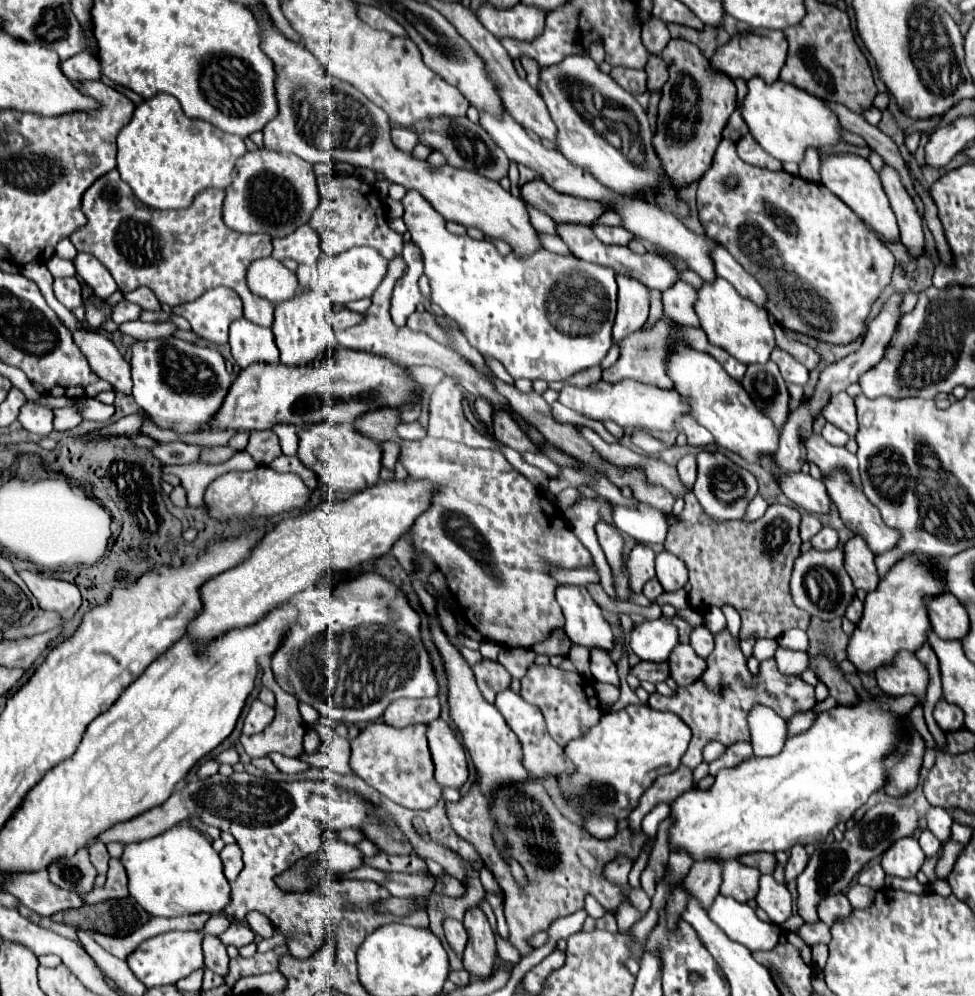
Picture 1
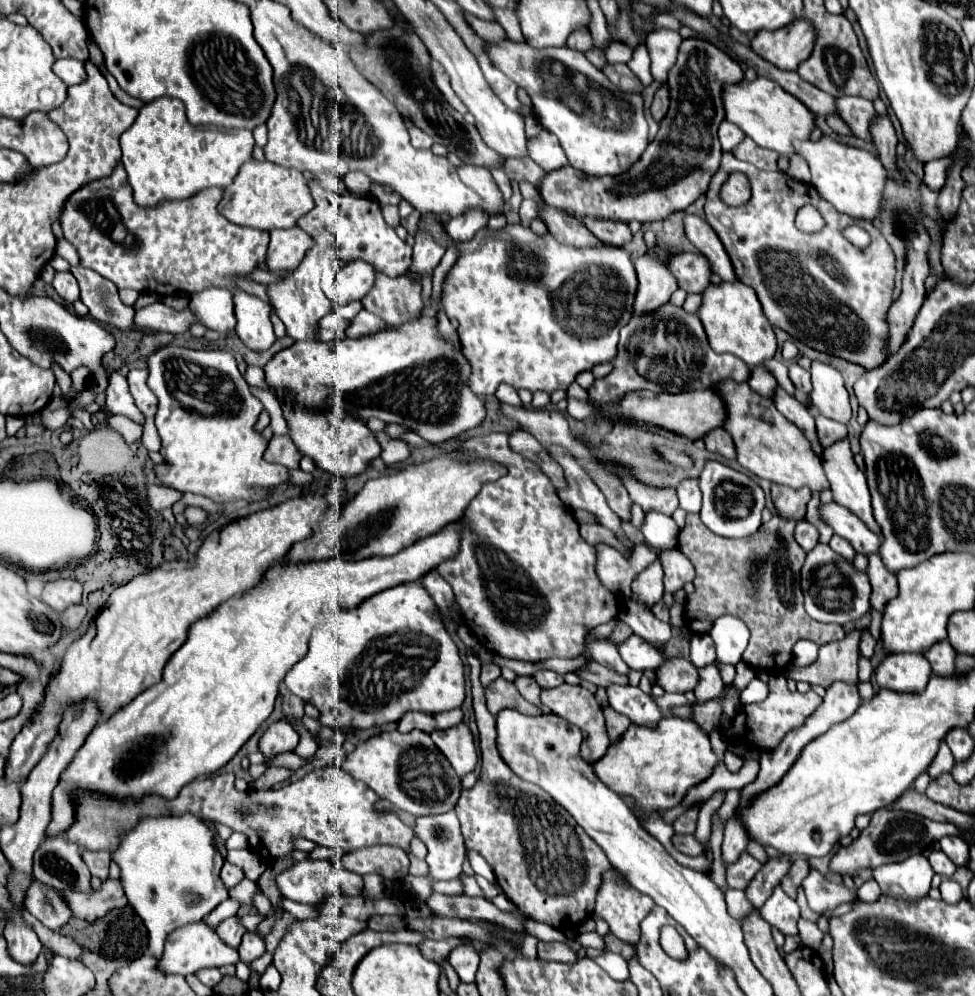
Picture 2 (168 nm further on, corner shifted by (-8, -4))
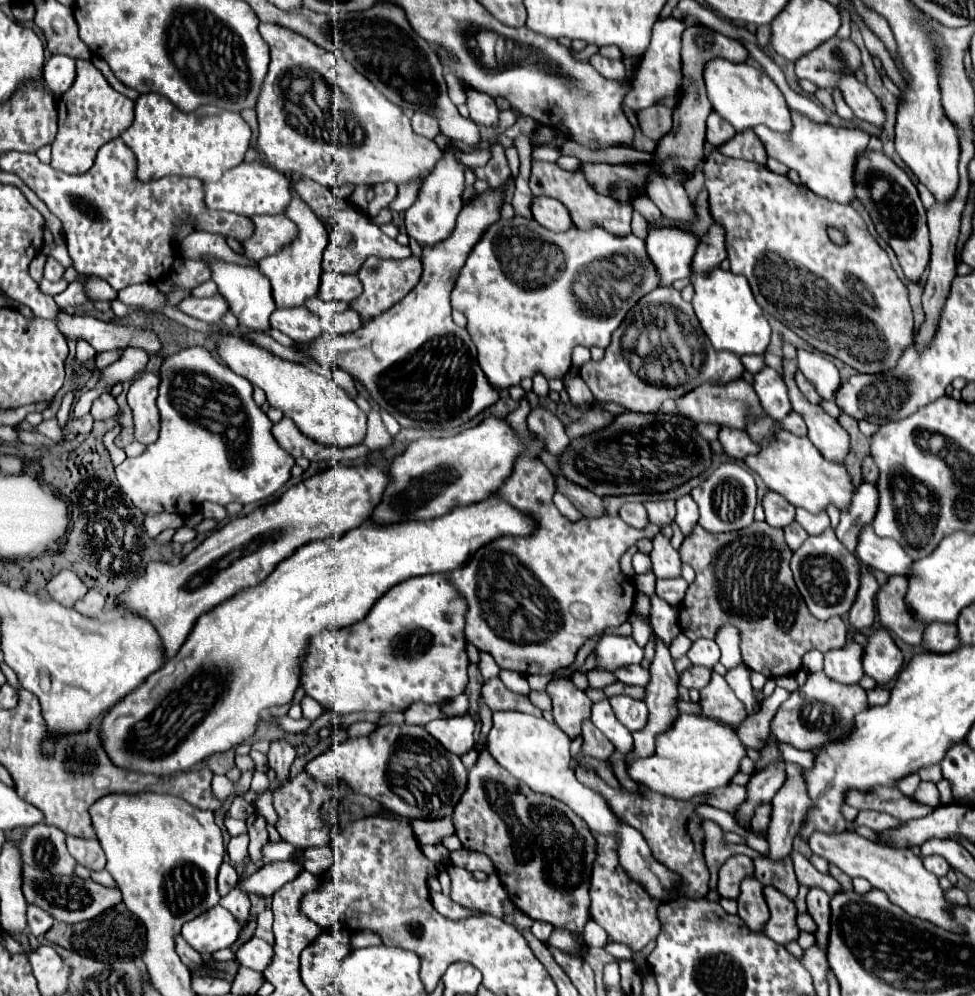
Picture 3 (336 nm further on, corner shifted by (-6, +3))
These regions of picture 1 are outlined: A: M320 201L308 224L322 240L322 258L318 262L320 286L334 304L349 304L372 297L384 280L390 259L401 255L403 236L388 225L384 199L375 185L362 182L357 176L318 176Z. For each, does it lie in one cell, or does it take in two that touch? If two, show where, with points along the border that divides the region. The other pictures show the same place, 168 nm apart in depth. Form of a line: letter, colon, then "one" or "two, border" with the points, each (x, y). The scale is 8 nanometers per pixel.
A: two, border (333, 255), (342, 253), (354, 246), (367, 245), (376, 249), (388, 261)

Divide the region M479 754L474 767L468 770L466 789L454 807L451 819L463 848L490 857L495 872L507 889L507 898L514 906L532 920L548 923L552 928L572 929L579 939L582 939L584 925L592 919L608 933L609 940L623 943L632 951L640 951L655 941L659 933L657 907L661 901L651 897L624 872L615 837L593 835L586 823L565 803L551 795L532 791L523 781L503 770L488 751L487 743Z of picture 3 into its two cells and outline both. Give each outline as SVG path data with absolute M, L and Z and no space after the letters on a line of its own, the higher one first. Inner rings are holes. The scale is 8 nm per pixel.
M487 743L479 752L478 761L468 770L466 789L454 807L451 819L455 835L465 849L473 849L490 857L495 872L507 889L507 898L519 911L532 920L552 925L552 928L569 928L582 939L584 925L591 919L589 893L591 873L597 857L595 835L574 811L551 795L532 791L530 787L514 778L499 766L488 751Z
M596 835L597 857L594 860L590 897L591 904L589 913L606 933L609 940L623 943L632 949L640 951L651 941L655 941L659 933L659 919L657 907L661 901L654 899L639 883L633 881L620 866L617 854L617 840L614 836Z

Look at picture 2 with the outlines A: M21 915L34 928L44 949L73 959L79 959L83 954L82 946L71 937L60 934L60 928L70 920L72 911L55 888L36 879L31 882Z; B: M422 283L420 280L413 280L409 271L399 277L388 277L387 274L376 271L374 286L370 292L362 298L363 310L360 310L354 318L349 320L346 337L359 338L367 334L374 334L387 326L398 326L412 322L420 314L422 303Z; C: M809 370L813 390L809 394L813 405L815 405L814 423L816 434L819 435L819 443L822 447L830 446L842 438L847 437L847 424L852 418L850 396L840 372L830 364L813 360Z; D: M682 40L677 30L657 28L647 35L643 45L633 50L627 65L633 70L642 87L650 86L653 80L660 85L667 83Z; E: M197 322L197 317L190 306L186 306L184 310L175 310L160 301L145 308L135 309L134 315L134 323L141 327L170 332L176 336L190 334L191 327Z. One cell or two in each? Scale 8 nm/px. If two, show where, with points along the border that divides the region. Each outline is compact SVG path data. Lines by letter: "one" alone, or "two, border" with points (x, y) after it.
A: two, border (25, 909), (43, 925), (59, 931)
B: two, border (363, 310), (366, 309), (373, 313), (387, 325)
C: two, border (816, 411), (831, 418), (846, 425)
D: two, border (644, 44), (650, 60), (650, 75), (653, 79)
E: one

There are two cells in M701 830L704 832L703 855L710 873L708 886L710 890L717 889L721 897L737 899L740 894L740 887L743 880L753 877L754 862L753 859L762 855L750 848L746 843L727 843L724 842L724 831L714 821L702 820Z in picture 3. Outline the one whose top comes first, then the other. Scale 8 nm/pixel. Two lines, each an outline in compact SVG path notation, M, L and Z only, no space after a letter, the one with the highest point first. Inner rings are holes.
M702 820L701 830L704 832L703 840L703 855L710 873L710 881L708 886L710 890L717 889L720 867L727 861L728 858L734 855L747 855L752 860L762 855L750 848L746 843L727 843L724 842L724 831L714 821Z
M734 855L720 867L717 891L721 897L737 899L743 880L753 877L754 862L747 855Z

